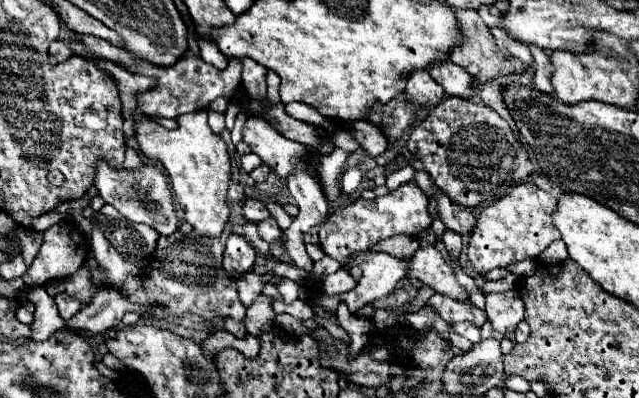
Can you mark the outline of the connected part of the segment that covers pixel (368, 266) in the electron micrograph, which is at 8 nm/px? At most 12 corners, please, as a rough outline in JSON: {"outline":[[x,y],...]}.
{"outline":[[390,254],[358,258],[358,286],[340,298],[352,316],[388,296],[410,260]]}

